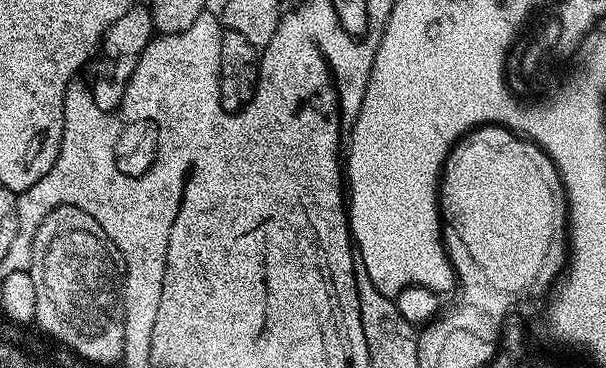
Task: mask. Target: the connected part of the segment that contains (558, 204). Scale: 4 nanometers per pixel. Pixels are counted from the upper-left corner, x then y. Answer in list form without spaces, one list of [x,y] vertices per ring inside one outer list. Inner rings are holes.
[[[497,125],[485,129],[485,133],[474,129],[469,141],[458,145],[449,160],[445,190],[439,194],[443,240],[449,257],[457,257],[457,265],[477,265],[477,269],[481,269],[489,281],[497,281],[501,289],[525,289],[525,285],[533,285],[537,277],[548,281],[566,257],[564,198],[565,189],[557,177],[553,177],[553,169],[549,169],[548,161],[537,149],[513,141],[509,133],[497,133]]]

